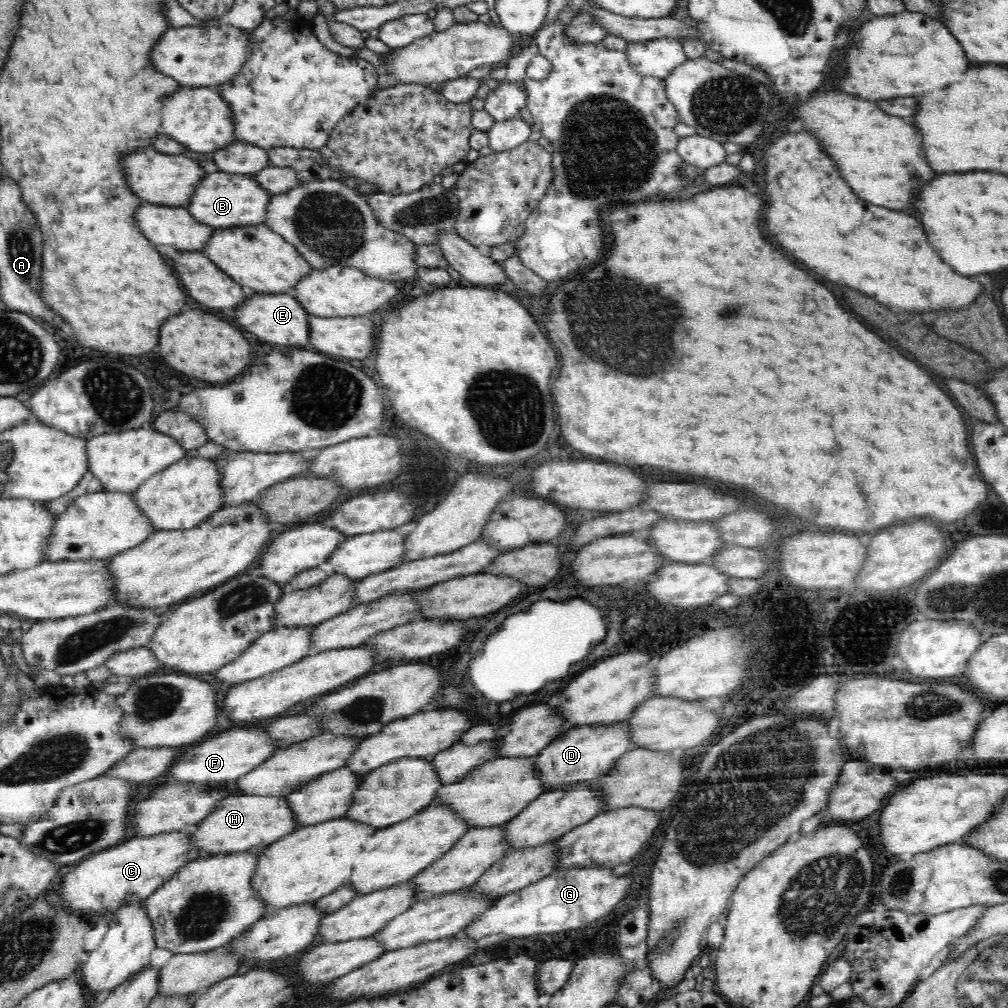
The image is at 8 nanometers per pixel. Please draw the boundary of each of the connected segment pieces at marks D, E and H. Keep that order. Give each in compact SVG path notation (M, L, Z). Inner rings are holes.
M614 724L604 728L567 729L542 749L534 757L532 770L535 770L542 790L550 792L554 789L565 789L570 785L596 781L610 770L616 760L631 751L633 746L628 739L628 731Z
M293 293L254 296L250 300L250 304L246 304L246 306L242 306L242 310L238 310L238 320L242 322L242 326L246 330L254 332L258 338L262 338L270 344L276 344L276 346L298 346L298 348L310 346L312 316Z
M232 794L220 798L210 814L202 819L202 822L196 824L196 830L189 836L190 850L184 854L186 864L198 859L213 857L221 854L243 853L260 850L262 846L266 847L280 838L291 834L298 826L294 826L294 819L290 813L290 807L282 797L261 797L246 796L242 794Z

